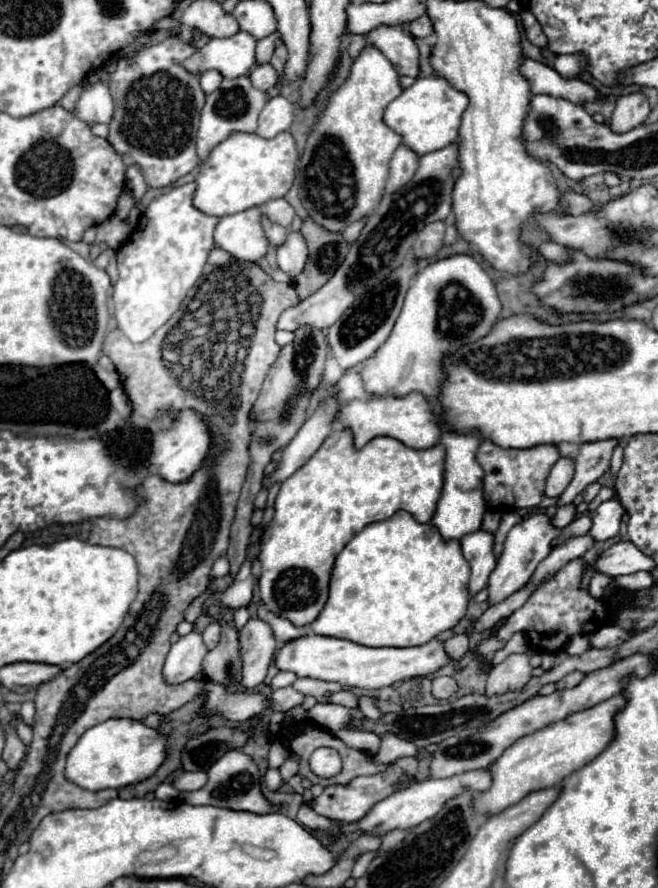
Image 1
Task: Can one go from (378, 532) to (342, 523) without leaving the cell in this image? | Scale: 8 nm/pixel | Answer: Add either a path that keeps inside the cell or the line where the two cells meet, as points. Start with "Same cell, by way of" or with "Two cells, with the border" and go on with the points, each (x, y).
Two cells, with the border (330, 577), (338, 554), (367, 525), (388, 520), (396, 512), (401, 511), (409, 512), (414, 517), (414, 520), (417, 520), (420, 524), (431, 522)

